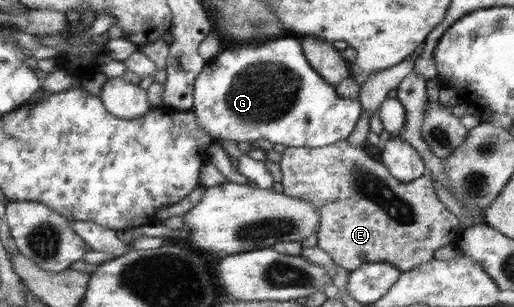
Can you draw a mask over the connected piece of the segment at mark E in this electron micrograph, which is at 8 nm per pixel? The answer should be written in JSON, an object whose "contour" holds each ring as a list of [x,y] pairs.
{"contour":[[[347,138],[325,147],[284,148],[279,163],[282,172],[283,192],[289,196],[310,201],[319,214],[319,227],[316,231],[317,245],[333,259],[336,266],[348,272],[357,270],[367,263],[381,263],[395,266],[404,273],[435,259],[435,251],[446,245],[456,244],[463,223],[449,212],[437,199],[430,176],[425,175],[409,183],[403,183],[388,170],[388,167],[375,161],[364,148],[351,146]]]}

